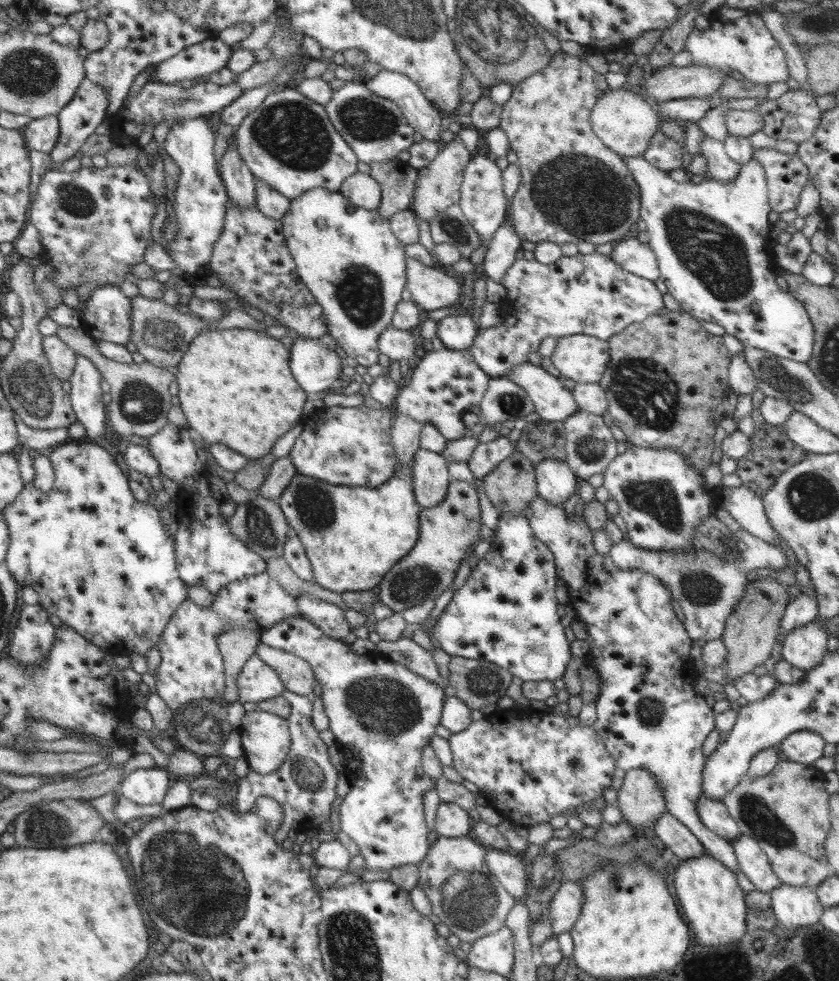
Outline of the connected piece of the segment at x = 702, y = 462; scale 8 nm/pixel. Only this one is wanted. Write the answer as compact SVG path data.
M664 309L642 322L633 322L607 340L611 359L598 384L604 389L609 402L607 413L631 444L669 447L683 454L697 472L706 471L712 462L712 453L717 450L714 434L719 422L725 417L721 400L729 388L728 369L732 354L722 339L708 332L701 321L691 314Z

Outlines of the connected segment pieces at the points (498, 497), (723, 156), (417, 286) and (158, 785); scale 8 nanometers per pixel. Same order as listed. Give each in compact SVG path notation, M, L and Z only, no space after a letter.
M518 450L482 479L485 493L500 514L524 514L529 502L538 495L535 467Z
M705 136L698 153L704 156L708 164L706 172L710 173L709 178L720 183L734 182L742 165L736 164L727 156L724 143Z
M406 257L406 266L407 287L418 306L431 311L459 305L462 290L452 274L410 257Z
M140 768L130 772L121 782L118 793L139 805L160 805L174 777L163 768Z

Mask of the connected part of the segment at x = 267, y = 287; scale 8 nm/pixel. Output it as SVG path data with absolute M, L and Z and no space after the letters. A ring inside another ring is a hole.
M228 199L222 234L214 244L209 268L218 274L222 288L232 290L247 302L243 304L258 308L299 336L318 338L329 334L323 308L298 276L283 236L283 224L265 217L257 207L241 209Z

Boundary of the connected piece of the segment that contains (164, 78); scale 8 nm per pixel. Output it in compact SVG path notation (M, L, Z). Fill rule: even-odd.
M218 37L206 39L181 50L176 56L154 65L155 69L149 79L152 81L155 80L156 82L168 83L179 83L184 78L189 78L194 81L194 78L198 78L198 76L208 76L208 74L212 74L216 70L222 70L222 68L227 66L232 55L232 49L223 40L220 40Z

